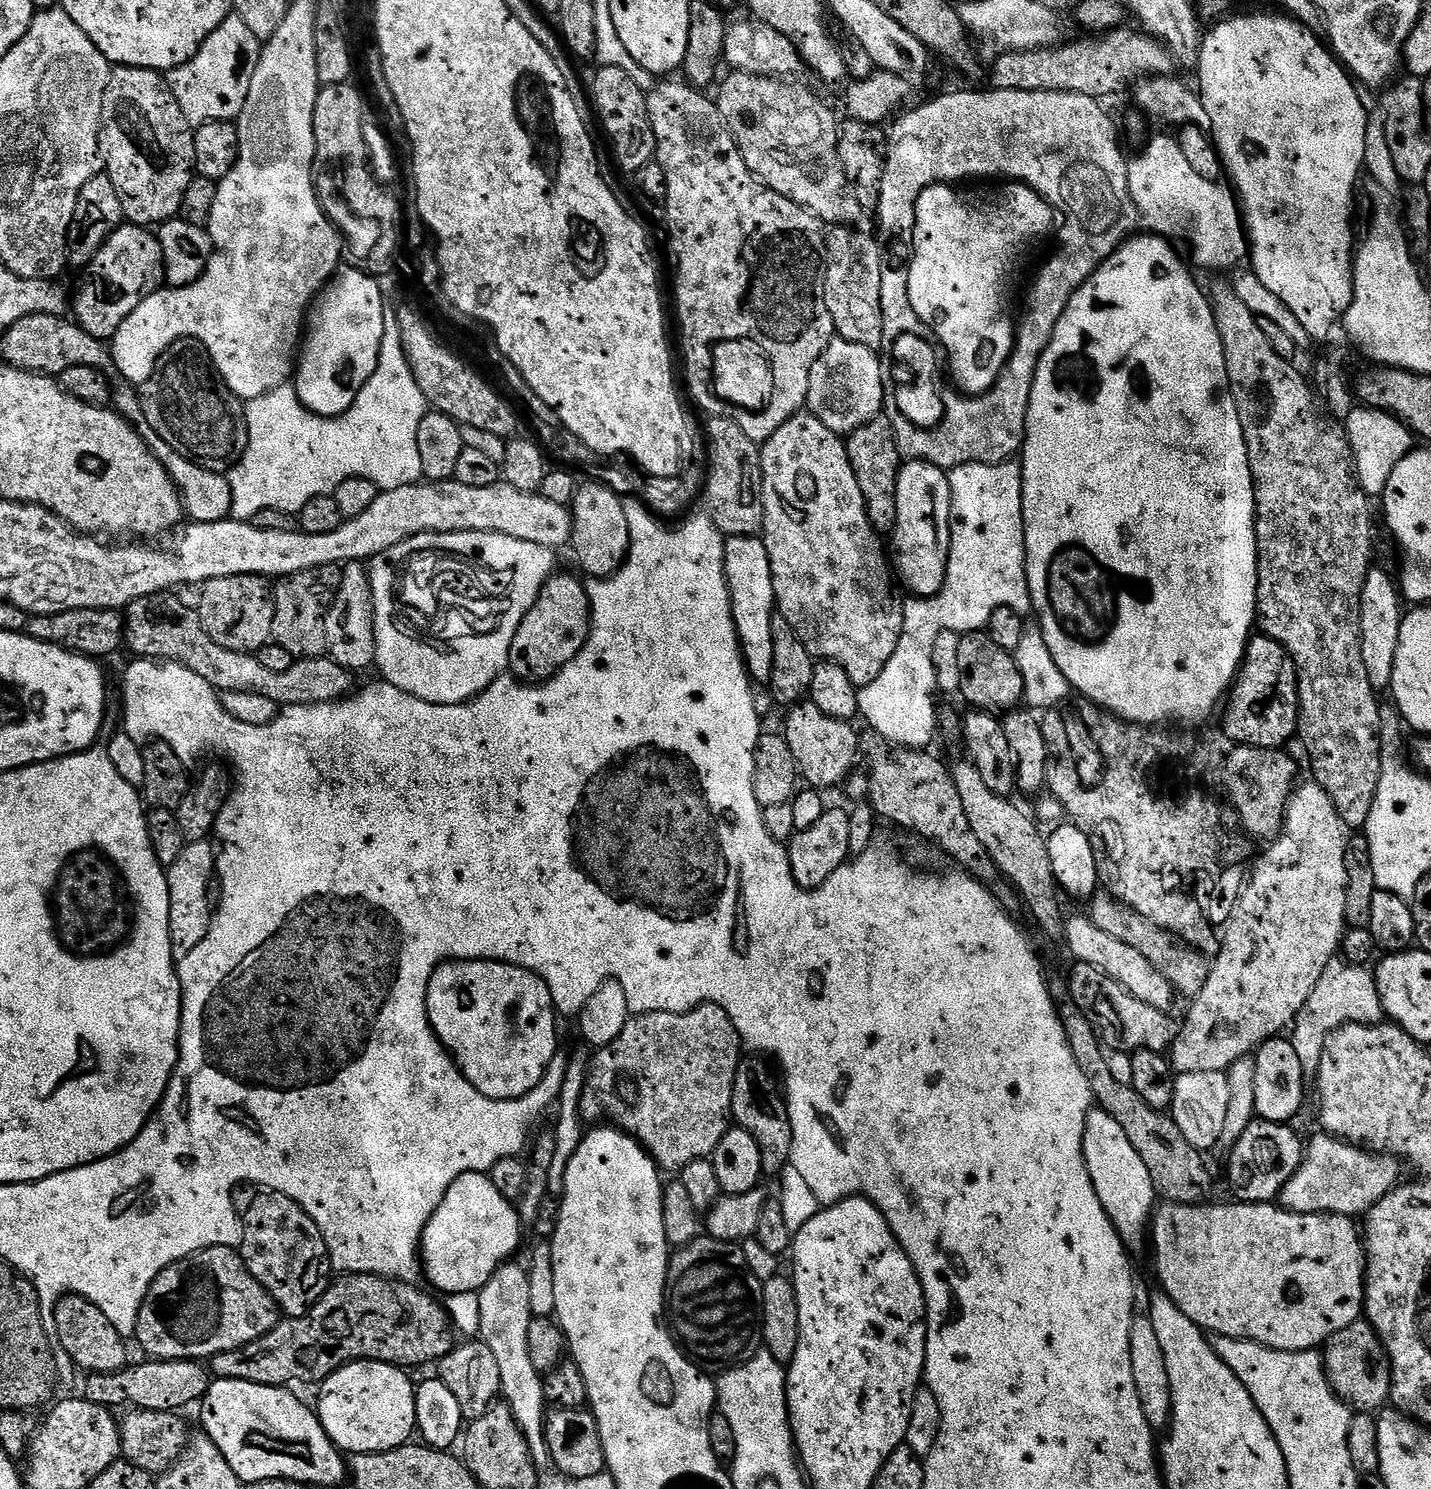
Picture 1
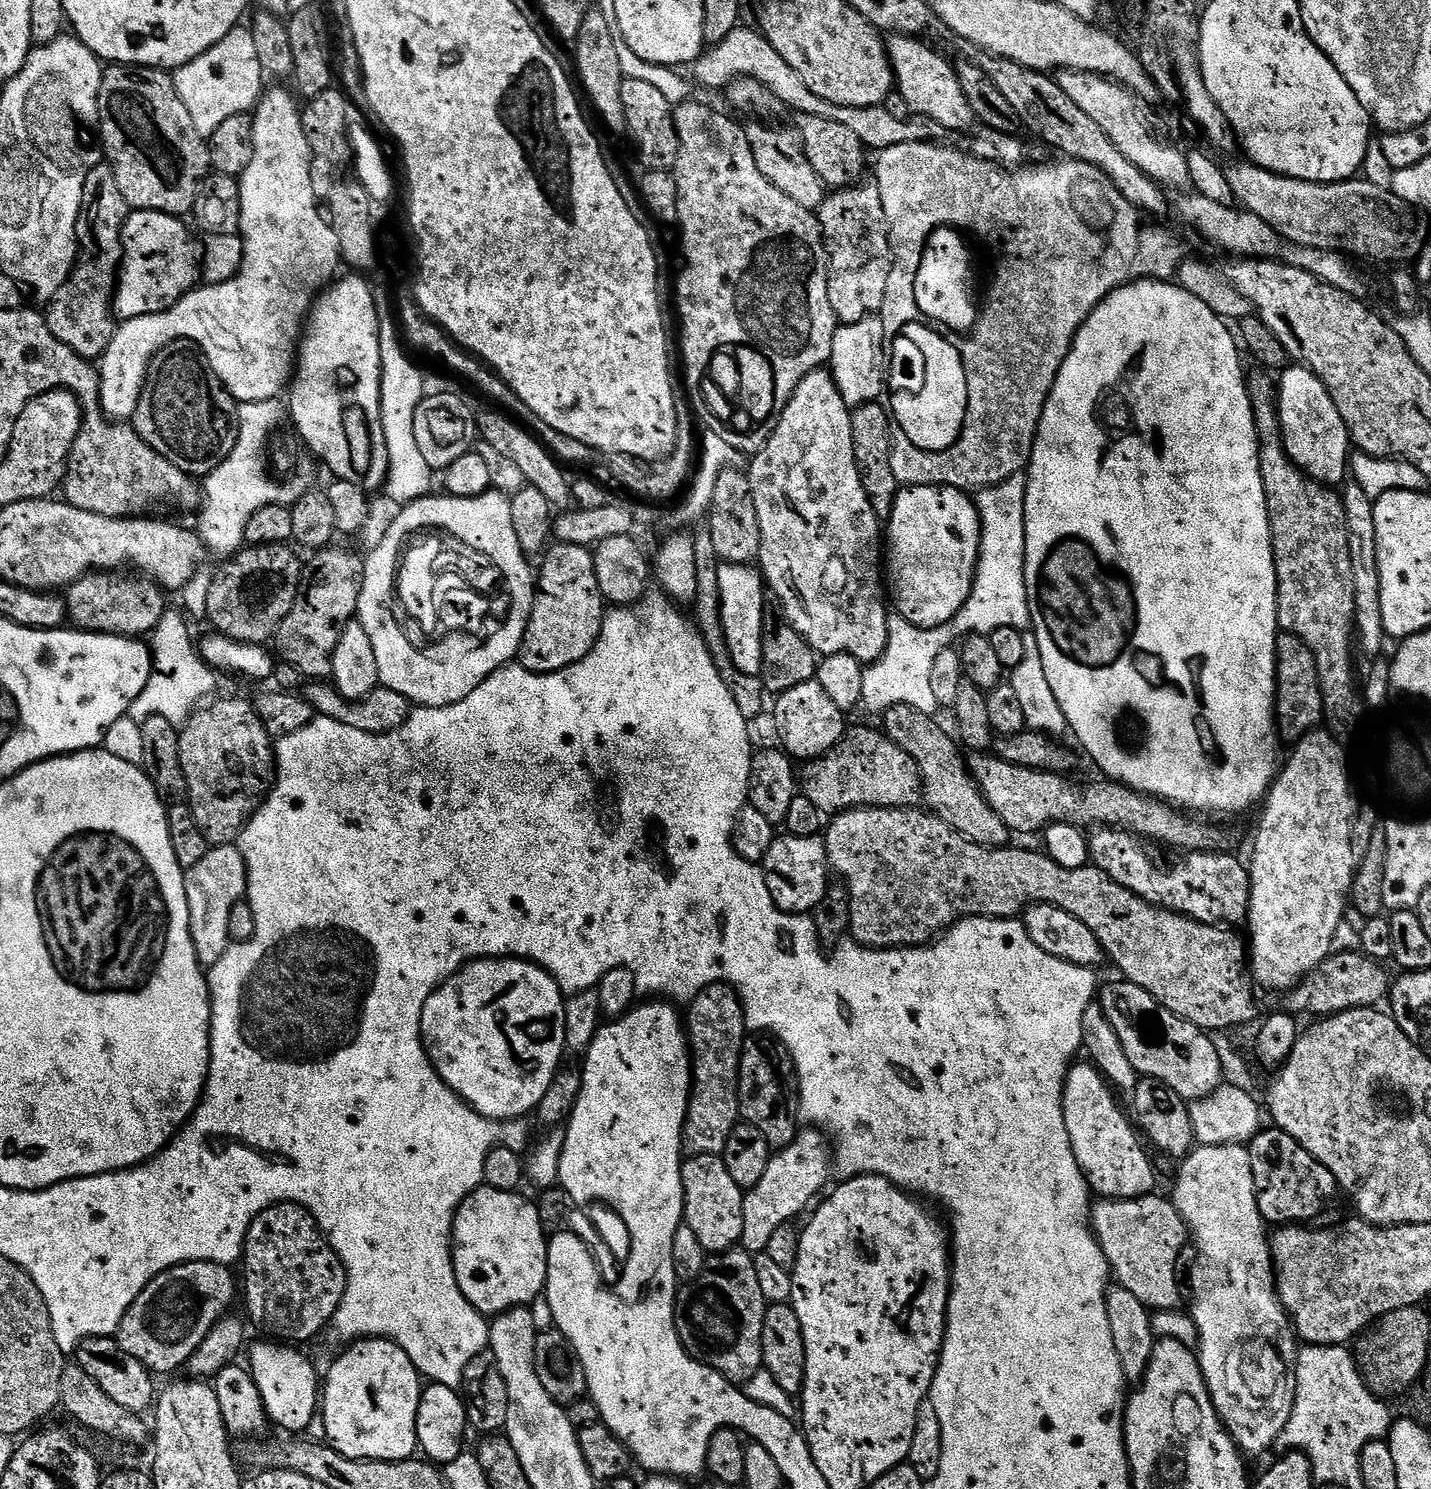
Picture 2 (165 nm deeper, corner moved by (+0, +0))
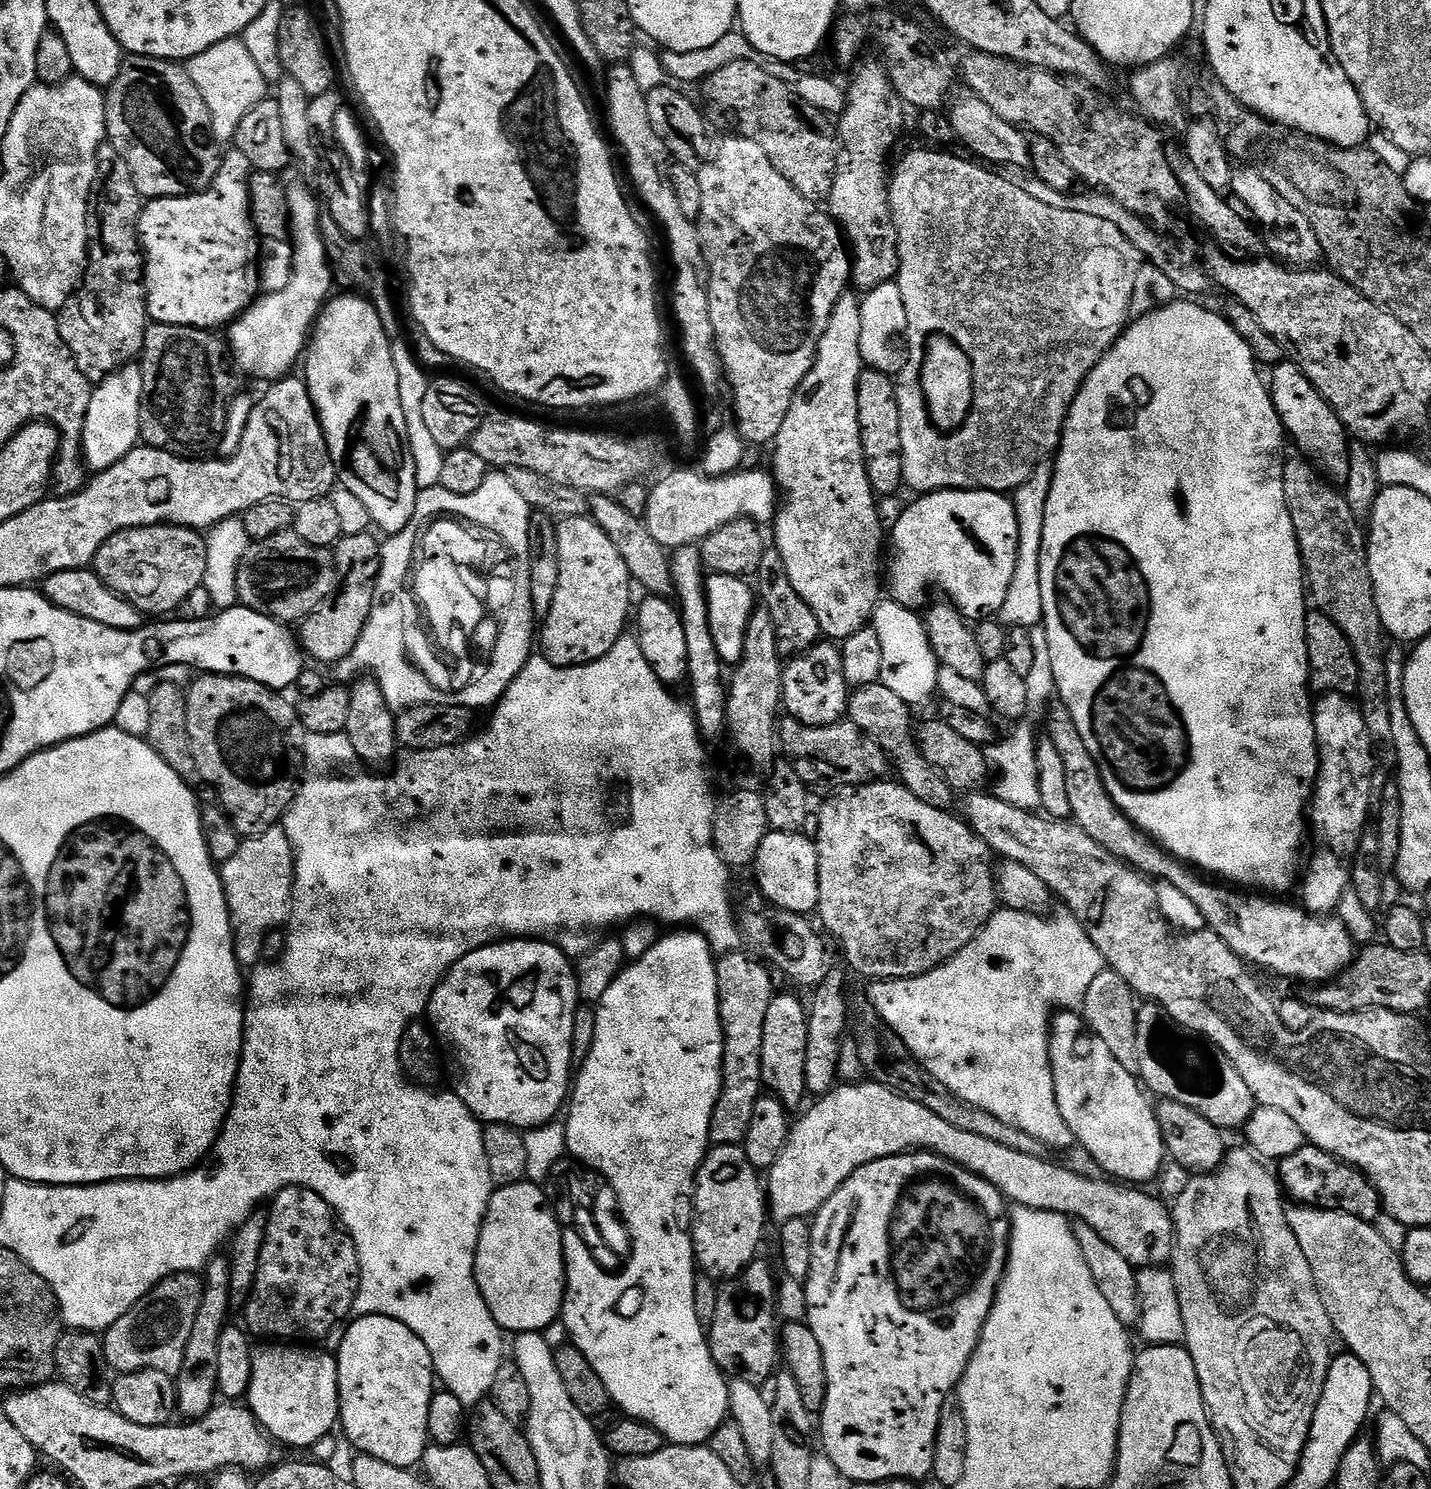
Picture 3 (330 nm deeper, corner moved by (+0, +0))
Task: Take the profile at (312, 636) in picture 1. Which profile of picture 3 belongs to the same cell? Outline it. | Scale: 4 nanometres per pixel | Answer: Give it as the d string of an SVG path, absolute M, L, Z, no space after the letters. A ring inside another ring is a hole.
M371 531L353 536L343 535L334 545L336 557L336 585L332 592L299 625L298 644L303 655L317 665L335 666L354 650L370 610L376 601L376 580L380 576L381 541L372 537Z

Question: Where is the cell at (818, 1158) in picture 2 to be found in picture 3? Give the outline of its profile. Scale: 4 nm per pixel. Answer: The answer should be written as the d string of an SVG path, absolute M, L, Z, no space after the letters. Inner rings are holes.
M875 1082L867 1083L841 1083L825 1096L819 1097L816 1105L797 1124L795 1121L789 1127L788 1141L782 1154L778 1154L778 1162L774 1162L774 1166L766 1172L766 1203L771 1219L776 1220L777 1225L794 1218L815 1217L823 1204L862 1166L882 1158L900 1156L903 1152L923 1150L946 1158L975 1176L981 1176L1003 1194L1005 1201L1013 1205L1043 1212L1060 1212L1069 1218L1077 1216L1075 1219L1079 1223L1090 1226L1099 1236L1106 1238L1106 1242L1110 1242L1110 1246L1114 1246L1114 1250L1118 1250L1118 1254L1122 1254L1122 1258L1126 1258L1126 1262L1130 1262L1137 1270L1159 1268L1171 1261L1176 1232L1172 1229L1172 1213L1167 1203L1164 1205L1162 1201L1147 1196L1139 1187L1121 1186L1108 1178L1091 1180L1060 1164L1051 1164L1051 1159L1043 1156L1018 1154L1018 1150L998 1146L998 1142L990 1142L990 1138L950 1126L950 1122L930 1114L926 1106L918 1106L918 1102L900 1095L892 1088Z

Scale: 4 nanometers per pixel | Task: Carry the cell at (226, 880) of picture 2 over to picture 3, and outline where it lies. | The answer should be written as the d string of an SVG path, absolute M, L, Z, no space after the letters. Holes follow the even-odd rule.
M283 827L266 830L266 834L245 839L230 862L219 865L220 881L232 919L236 938L236 961L252 970L261 963L264 943L275 928L283 929L292 915L292 887L296 877L296 854Z

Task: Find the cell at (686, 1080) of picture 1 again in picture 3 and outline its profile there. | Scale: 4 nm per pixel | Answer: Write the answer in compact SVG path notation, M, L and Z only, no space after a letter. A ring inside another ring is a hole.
M744 950L725 952L716 962L720 1025L724 1031L724 1077L720 1097L714 1106L714 1114L710 1118L708 1138L713 1145L743 1145L746 1130L750 1130L750 1118L754 1118L754 1102L762 1095L760 1079L762 1074L762 1022L766 1022L766 1006L770 1006L774 989L772 989L773 973L763 963L761 964L756 960L751 960Z

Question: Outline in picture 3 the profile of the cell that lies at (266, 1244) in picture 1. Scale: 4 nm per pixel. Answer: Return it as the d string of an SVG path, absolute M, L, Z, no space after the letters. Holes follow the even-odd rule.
M283 1188L271 1201L267 1214L266 1242L262 1246L256 1285L246 1301L247 1331L253 1337L264 1336L260 1338L272 1342L323 1341L330 1330L349 1319L354 1298L360 1289L360 1263L354 1242L338 1223L332 1207L314 1194L314 1190Z

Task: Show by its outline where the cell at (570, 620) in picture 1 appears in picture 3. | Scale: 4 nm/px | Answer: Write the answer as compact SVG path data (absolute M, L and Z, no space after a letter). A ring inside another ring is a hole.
M587 515L583 516L571 516L568 519L561 519L556 524L556 537L558 538L558 590L554 594L554 606L550 606L547 616L543 617L542 624L544 629L539 629L538 632L538 648L542 651L543 659L550 661L556 668L573 668L579 664L589 664L595 660L601 660L609 650L614 646L614 642L618 642L618 638L625 635L627 626L630 624L630 605L633 603L632 592L628 589L630 585L630 577L627 570L626 562L622 560L622 556L618 554L618 549L611 542L607 534L595 523L595 521L589 518Z

